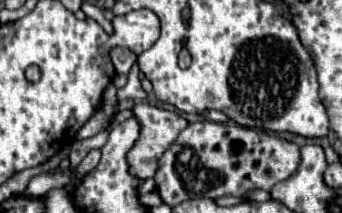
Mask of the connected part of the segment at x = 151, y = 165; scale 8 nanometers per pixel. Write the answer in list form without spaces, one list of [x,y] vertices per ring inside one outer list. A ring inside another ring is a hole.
[[[137,103],[133,107],[135,117],[141,123],[141,137],[129,151],[127,161],[131,173],[139,179],[149,179],[159,169],[159,157],[171,147],[171,141],[189,125],[185,117],[175,111],[167,111],[149,103]]]

